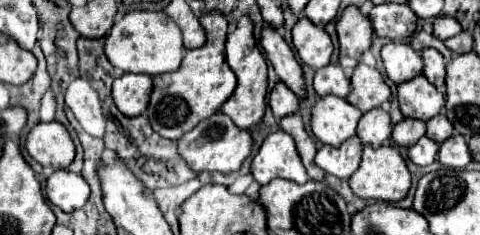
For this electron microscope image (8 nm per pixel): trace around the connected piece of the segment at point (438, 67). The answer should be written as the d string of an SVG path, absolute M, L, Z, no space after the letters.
M424 49L422 51L422 61L424 61L424 75L426 79L436 85L438 89L444 89L444 77L446 77L446 61L436 49Z

